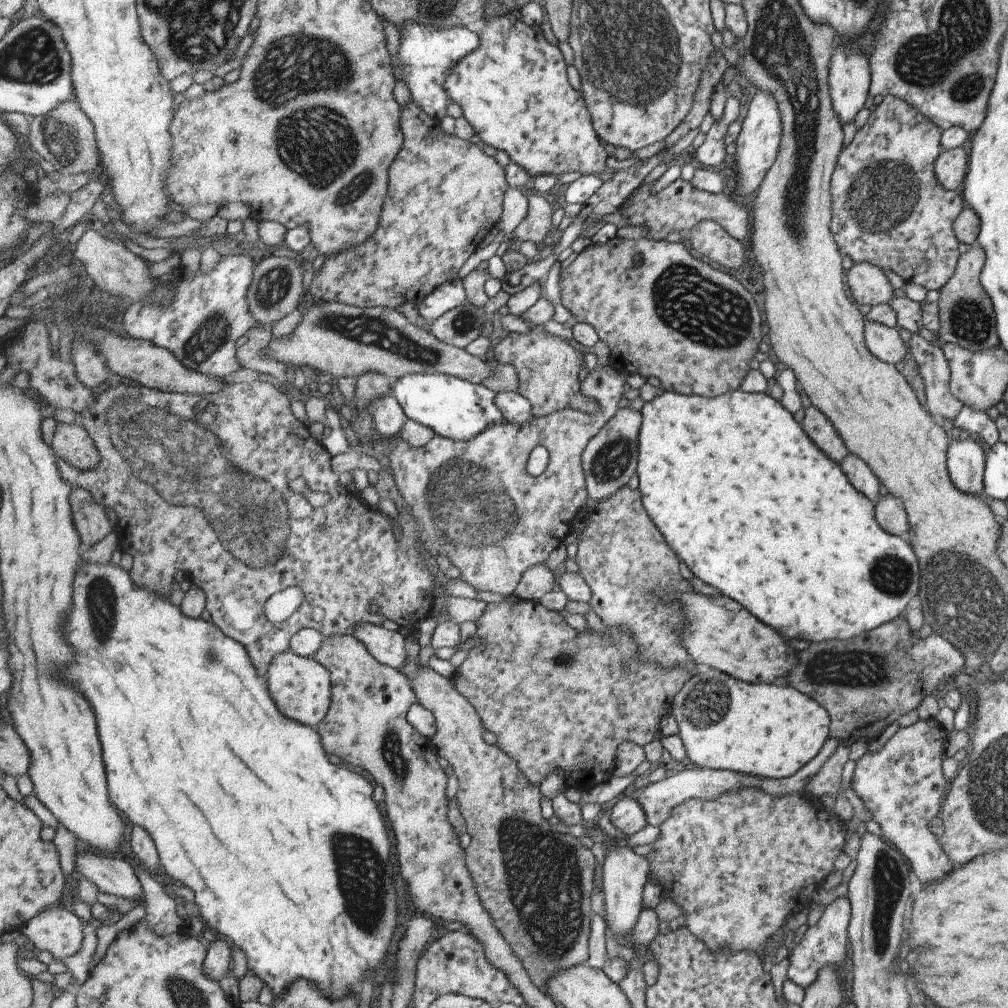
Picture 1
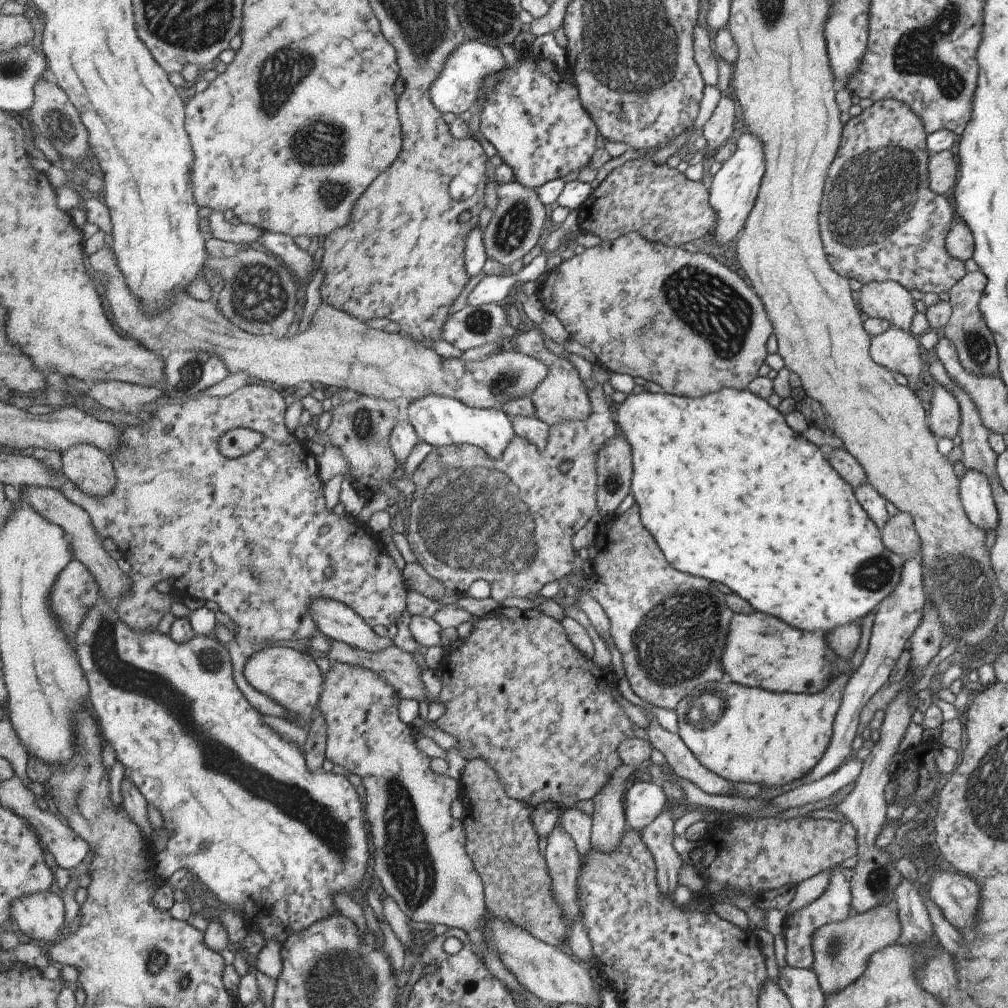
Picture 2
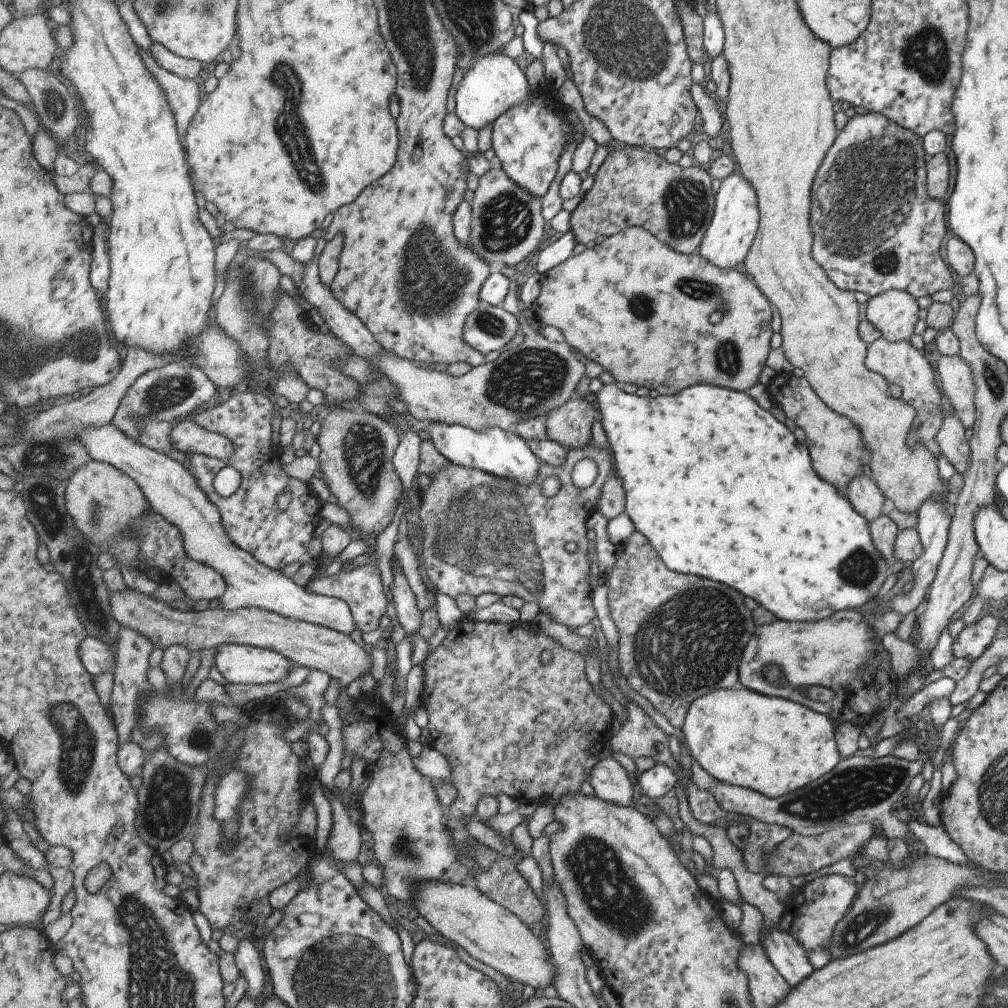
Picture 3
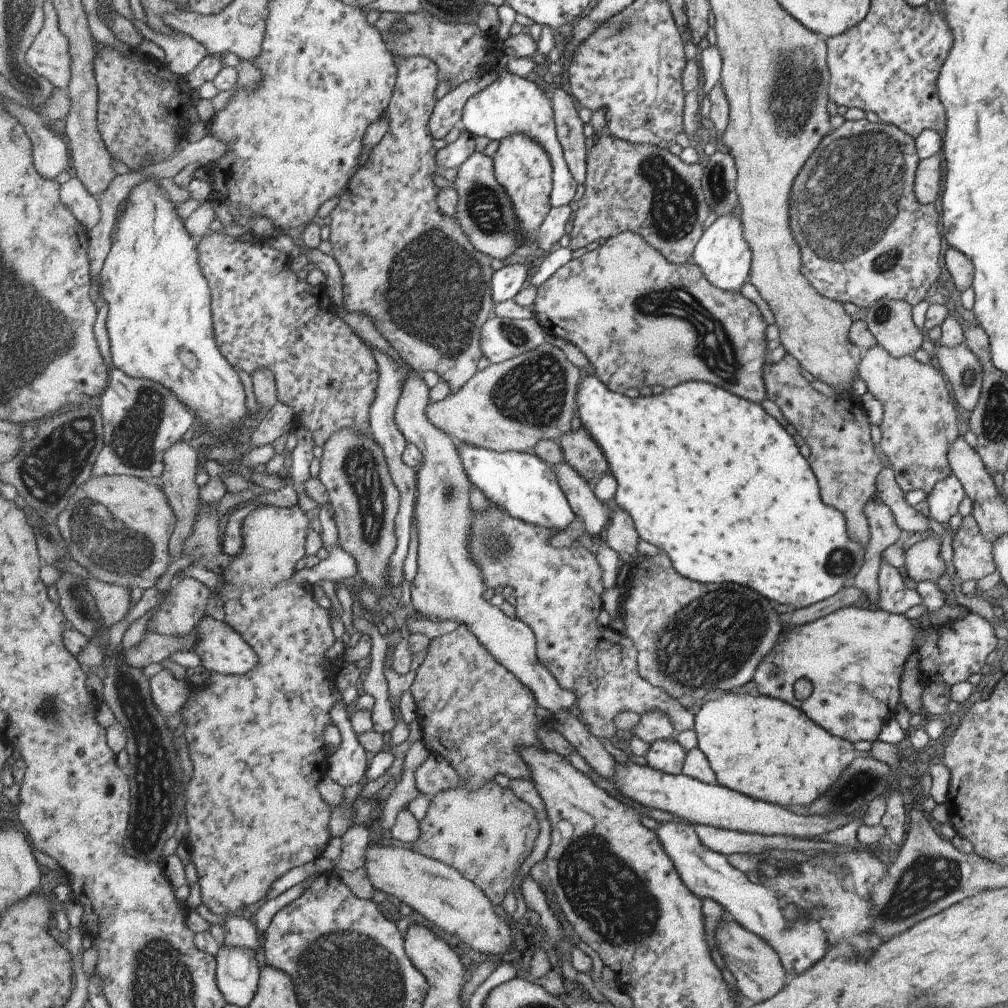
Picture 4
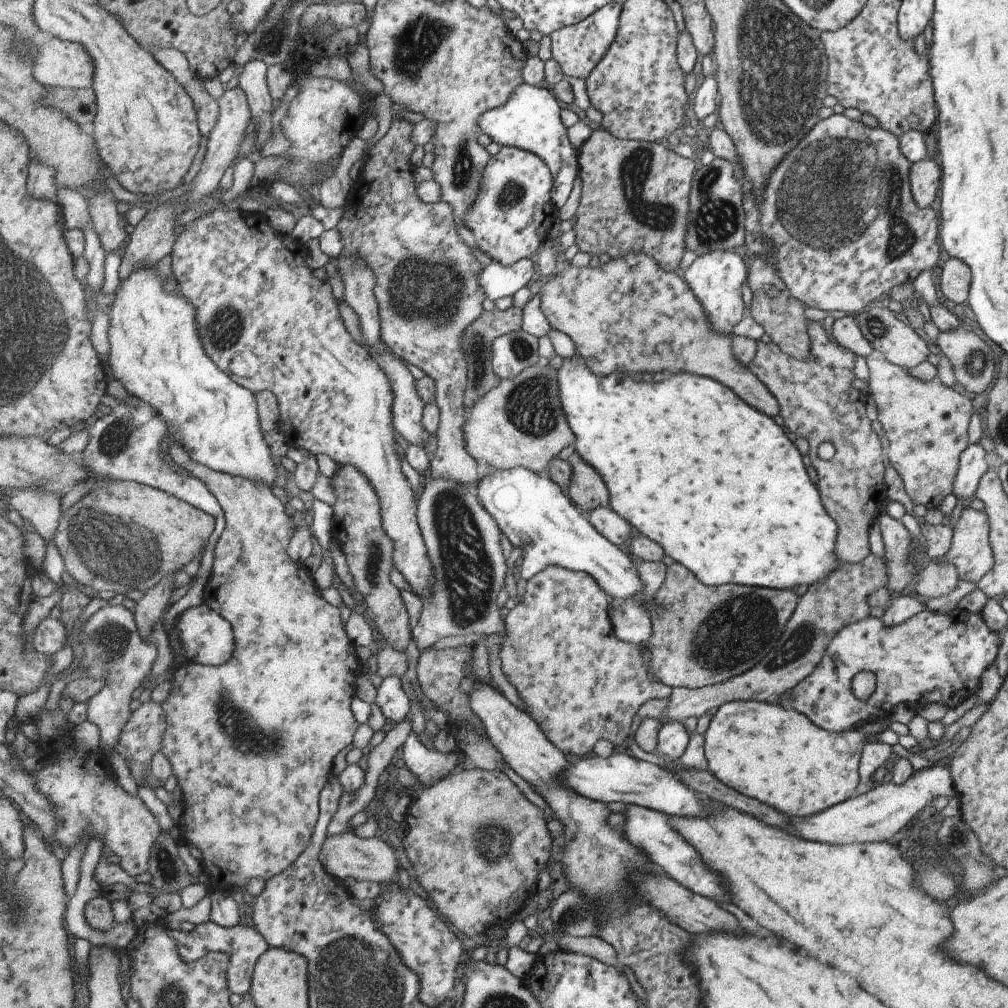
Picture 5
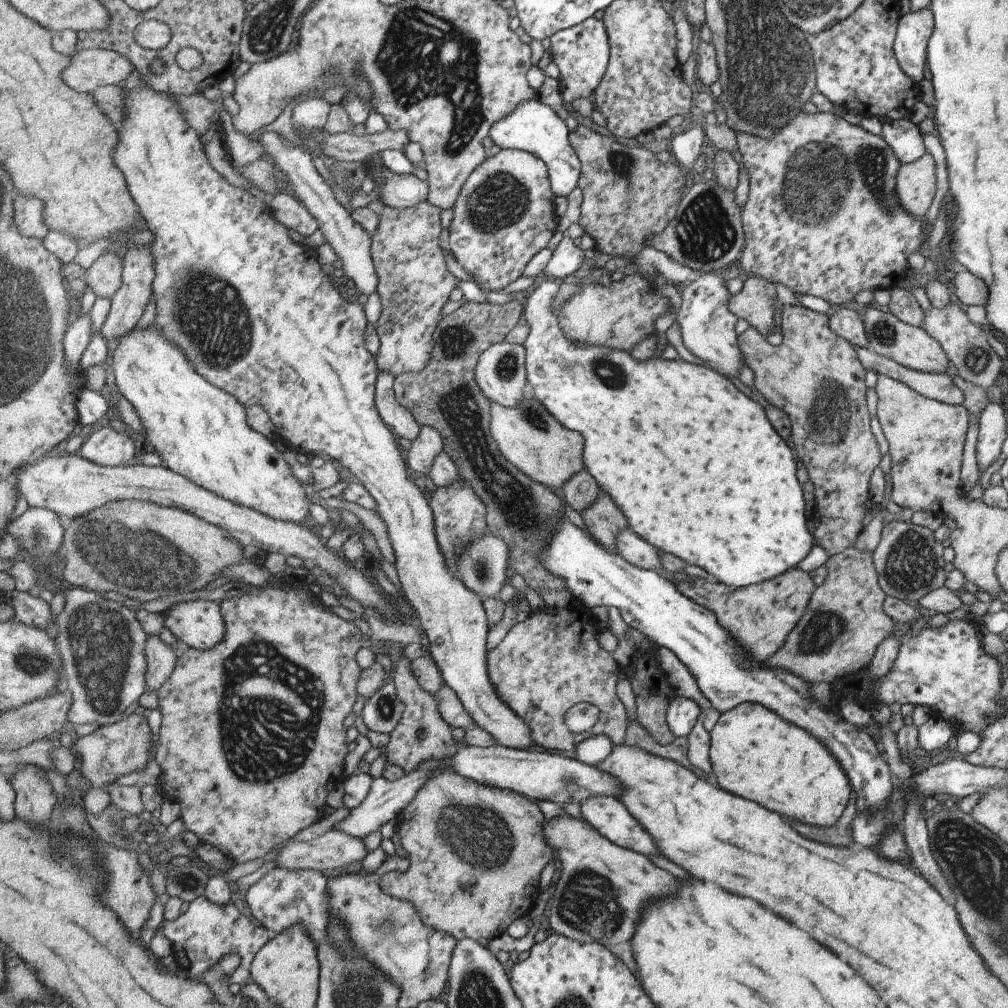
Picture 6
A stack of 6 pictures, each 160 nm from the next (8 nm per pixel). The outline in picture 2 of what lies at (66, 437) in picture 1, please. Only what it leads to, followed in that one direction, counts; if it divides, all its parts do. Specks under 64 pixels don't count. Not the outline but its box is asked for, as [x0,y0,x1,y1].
[62,444,118,497]

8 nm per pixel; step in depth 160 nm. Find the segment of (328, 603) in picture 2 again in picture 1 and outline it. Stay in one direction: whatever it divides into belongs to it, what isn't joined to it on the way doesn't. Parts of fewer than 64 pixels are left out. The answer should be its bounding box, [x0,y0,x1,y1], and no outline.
[354,623,406,668]

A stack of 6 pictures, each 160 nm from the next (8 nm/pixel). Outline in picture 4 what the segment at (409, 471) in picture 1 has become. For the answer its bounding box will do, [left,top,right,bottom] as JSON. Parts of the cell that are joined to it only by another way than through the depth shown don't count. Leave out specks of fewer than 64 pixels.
[471,501,694,740]

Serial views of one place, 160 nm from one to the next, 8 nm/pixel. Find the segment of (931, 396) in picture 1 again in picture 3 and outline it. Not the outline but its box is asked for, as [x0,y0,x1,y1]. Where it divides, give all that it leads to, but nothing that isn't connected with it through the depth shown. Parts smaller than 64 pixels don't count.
[935,416,970,476]

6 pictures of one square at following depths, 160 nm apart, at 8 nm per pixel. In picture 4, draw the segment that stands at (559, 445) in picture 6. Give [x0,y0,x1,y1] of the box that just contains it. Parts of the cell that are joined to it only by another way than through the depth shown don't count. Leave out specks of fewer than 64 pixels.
[427,343,581,452]

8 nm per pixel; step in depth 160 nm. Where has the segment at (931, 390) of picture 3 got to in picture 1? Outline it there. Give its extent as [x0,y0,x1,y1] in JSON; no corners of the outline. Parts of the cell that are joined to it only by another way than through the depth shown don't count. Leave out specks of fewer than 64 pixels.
[863,320,908,365]

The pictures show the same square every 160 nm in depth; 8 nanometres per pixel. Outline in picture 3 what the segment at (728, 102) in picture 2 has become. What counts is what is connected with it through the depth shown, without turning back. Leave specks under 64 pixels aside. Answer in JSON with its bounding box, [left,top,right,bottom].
[690,82,723,138]

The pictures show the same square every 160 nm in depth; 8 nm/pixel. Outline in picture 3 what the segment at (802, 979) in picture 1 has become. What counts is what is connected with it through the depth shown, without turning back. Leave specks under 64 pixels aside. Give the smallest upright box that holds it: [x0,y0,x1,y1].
[777,873,858,968]

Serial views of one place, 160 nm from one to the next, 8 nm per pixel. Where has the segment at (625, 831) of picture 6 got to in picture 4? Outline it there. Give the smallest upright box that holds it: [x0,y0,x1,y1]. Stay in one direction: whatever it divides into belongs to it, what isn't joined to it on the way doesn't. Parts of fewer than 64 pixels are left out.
[652,822,825,974]

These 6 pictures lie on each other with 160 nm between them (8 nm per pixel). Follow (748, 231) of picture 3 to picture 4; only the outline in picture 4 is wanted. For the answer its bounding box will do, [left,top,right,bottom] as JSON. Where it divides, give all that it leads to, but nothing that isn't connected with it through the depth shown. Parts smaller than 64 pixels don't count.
[690,212,751,292]

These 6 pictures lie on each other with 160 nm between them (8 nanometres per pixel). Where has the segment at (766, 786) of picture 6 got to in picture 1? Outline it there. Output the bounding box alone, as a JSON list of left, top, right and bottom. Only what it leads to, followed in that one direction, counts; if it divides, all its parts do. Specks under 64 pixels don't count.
[670,668,830,779]

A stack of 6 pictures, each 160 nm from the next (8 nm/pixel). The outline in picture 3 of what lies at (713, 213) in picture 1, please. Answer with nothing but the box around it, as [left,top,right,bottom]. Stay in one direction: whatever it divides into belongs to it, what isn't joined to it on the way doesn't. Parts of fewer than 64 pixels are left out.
[571,145,714,255]

